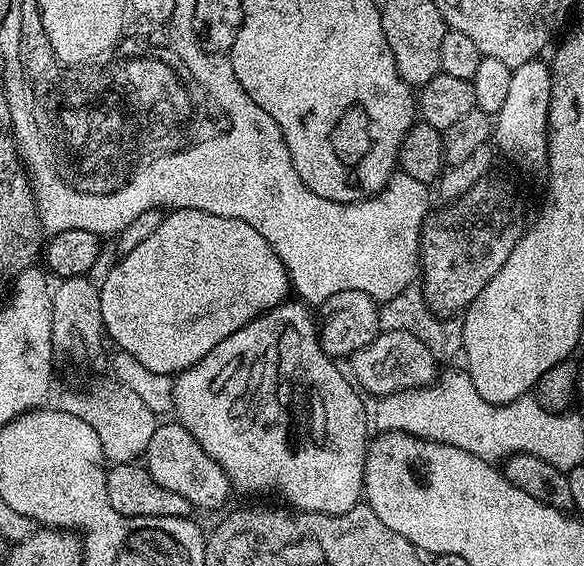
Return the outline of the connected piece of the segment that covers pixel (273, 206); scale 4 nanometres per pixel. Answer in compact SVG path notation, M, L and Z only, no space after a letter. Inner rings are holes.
M198 42L195 48L185 48L183 46L180 57L189 66L193 66L195 72L197 80L195 86L187 86L181 92L181 98L185 96L185 100L189 100L189 104L193 100L195 110L191 110L191 108L183 110L181 106L177 106L177 110L169 108L165 104L165 90L151 90L151 88L157 88L157 86L165 86L165 82L91 82L91 108L83 108L83 120L43 120L43 118L37 120L37 126L39 126L39 135L37 136L47 138L51 142L51 146L53 146L53 152L59 152L57 154L57 164L61 168L63 176L67 176L66 180L71 180L73 184L77 184L78 188L79 178L95 178L95 195L89 195L83 194L77 189L65 188L62 180L57 180L55 174L51 171L40 170L41 172L36 175L34 173L35 203L38 204L40 225L46 233L52 235L76 228L100 236L106 236L106 234L117 236L121 231L125 230L126 225L134 221L134 218L141 216L141 212L158 210L165 207L164 205L168 202L168 207L171 208L209 212L213 216L225 216L233 220L241 220L245 224L257 228L257 232L261 232L261 236L265 236L265 240L269 242L273 252L277 252L277 256L285 264L287 275L291 281L291 290L294 293L299 293L304 298L300 298L304 303L315 308L318 308L325 300L329 300L329 296L333 296L333 292L345 292L346 290L365 292L376 302L382 304L393 300L393 296L397 296L397 292L405 292L405 288L416 281L417 275L420 273L419 234L423 231L424 219L427 218L429 211L432 209L431 198L433 202L432 191L431 194L427 191L430 190L428 183L413 180L413 176L396 172L387 181L386 188L380 194L376 194L374 198L362 198L360 202L334 202L317 196L312 190L305 188L301 176L297 176L289 156L289 150L281 136L281 130L277 128L277 124L273 120L273 116L269 116L269 112L265 112L265 108L257 108L257 104L253 104L253 100L247 98L247 93L243 91L241 84L233 76L230 65L225 62L223 64L219 63L222 62L220 57L212 54L202 42ZM139 154L147 154L147 163L144 166L143 158Z

